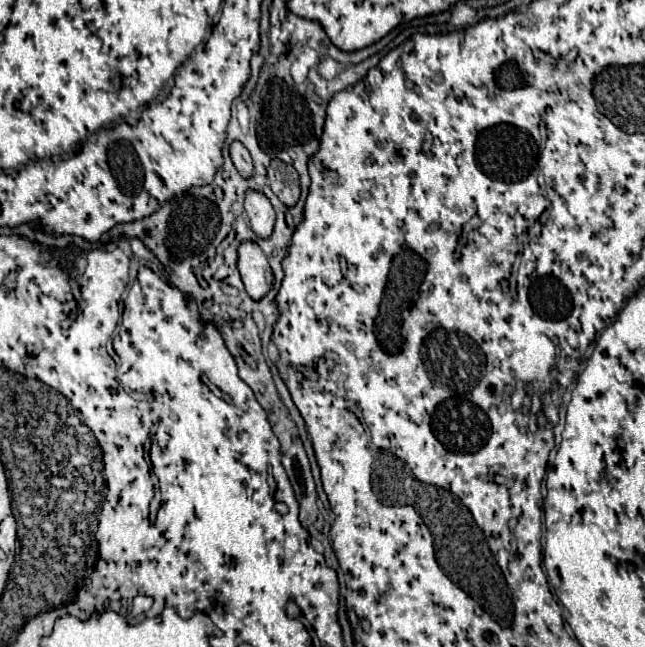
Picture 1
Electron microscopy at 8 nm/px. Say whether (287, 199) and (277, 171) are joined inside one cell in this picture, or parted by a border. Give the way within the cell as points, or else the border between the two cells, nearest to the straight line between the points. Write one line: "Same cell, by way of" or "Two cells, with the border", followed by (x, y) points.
Same cell, by way of (287, 191)

